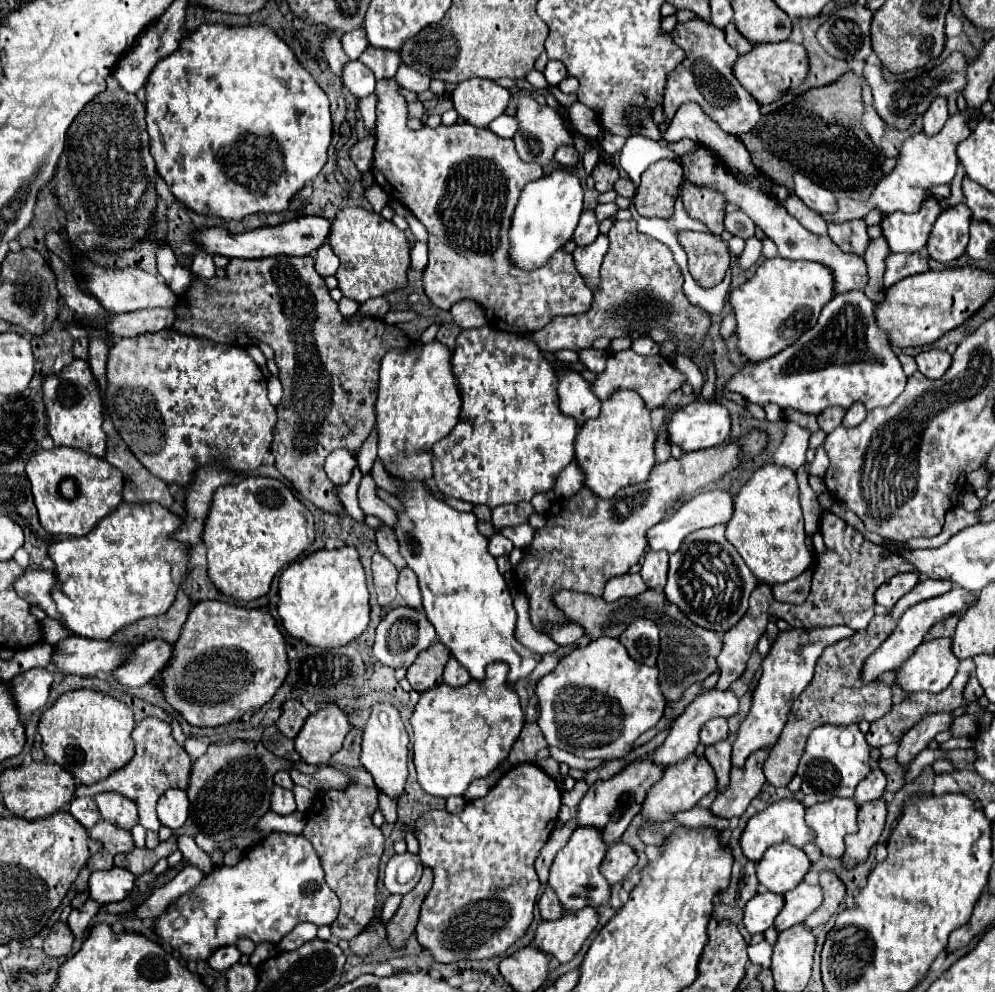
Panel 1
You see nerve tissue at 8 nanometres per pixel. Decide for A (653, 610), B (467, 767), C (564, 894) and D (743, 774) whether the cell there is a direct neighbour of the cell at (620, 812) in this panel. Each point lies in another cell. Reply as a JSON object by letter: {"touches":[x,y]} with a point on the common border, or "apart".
{"A":"apart","B":"apart","C":{"touches":[595,830]},"D":"apart"}

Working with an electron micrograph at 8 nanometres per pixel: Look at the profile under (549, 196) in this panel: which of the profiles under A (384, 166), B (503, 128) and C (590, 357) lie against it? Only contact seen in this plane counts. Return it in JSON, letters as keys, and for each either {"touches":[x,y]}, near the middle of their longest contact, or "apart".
{"A":{"touches":[508,236]},"B":"apart","C":"apart"}

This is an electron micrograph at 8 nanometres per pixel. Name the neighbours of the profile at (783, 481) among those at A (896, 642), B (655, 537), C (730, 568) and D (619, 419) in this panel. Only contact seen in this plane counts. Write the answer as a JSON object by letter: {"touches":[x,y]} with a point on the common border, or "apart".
{"A":"apart","B":{"touches":[732,512]},"C":{"touches":[740,555]},"D":"apart"}

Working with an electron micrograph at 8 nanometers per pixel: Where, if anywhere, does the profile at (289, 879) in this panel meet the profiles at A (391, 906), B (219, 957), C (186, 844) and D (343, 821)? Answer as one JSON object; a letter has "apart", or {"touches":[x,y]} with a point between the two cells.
{"A":"apart","B":{"touches":[218,949]},"C":{"touches":[210,870]},"D":{"touches":[324,874]}}

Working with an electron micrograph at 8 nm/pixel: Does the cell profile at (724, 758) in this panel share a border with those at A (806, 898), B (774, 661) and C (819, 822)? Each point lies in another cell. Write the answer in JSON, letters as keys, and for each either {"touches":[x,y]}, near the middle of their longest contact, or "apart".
{"A":"apart","B":{"touches":[730,752]},"C":"apart"}

